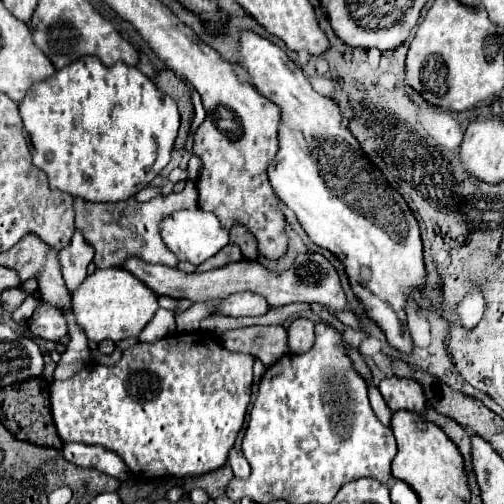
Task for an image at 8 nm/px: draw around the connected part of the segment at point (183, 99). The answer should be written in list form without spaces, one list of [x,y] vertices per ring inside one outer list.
[[[161,70],[157,74],[157,88],[161,92],[169,94],[179,106],[181,128],[179,128],[179,136],[175,140],[175,148],[181,150],[187,136],[189,136],[189,126],[191,126],[191,120],[193,120],[193,106],[191,106],[191,98],[189,98],[189,86],[179,76],[175,76],[175,72]]]

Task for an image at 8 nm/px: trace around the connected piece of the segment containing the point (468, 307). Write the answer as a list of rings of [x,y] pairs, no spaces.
[[[471,292],[463,298],[463,302],[459,304],[457,308],[457,314],[459,314],[459,320],[465,328],[473,328],[477,326],[477,322],[481,320],[481,314],[483,314],[483,296],[481,292]]]

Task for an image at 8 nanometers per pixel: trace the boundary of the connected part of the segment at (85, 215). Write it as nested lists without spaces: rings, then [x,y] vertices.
[[[187,180],[183,192],[169,194],[169,196],[155,196],[149,202],[137,202],[135,198],[129,198],[125,202],[105,202],[95,204],[77,198],[75,200],[75,228],[79,228],[85,236],[85,240],[95,248],[95,266],[97,268],[109,268],[109,266],[121,266],[127,256],[141,256],[143,260],[177,266],[179,260],[169,252],[169,248],[163,244],[159,234],[159,220],[169,216],[169,212],[183,210],[183,208],[197,208],[197,190],[191,180]]]

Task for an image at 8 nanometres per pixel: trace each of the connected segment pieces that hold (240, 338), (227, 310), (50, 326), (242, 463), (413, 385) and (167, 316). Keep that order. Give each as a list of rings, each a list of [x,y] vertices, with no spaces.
[[[249,326],[223,332],[225,348],[233,352],[245,352],[259,358],[268,368],[281,357],[289,354],[287,346],[287,330],[277,326]]]
[[[239,292],[223,300],[221,304],[221,314],[223,316],[263,316],[269,312],[269,304],[261,294],[253,292]]]
[[[43,304],[37,308],[37,312],[27,322],[31,332],[43,340],[59,342],[63,336],[67,336],[67,322],[63,318],[63,312],[57,310],[51,304]]]
[[[233,448],[229,452],[229,464],[231,464],[231,468],[233,468],[233,472],[235,472],[237,478],[247,478],[249,472],[251,472],[251,468],[249,468],[249,464],[247,464],[247,460],[245,460],[245,456],[243,456],[241,450]]]
[[[385,378],[377,388],[391,412],[409,410],[421,414],[425,410],[425,394],[421,392],[421,386],[415,380]]]
[[[159,308],[157,314],[153,316],[153,320],[139,334],[139,342],[151,344],[151,342],[157,342],[157,340],[173,334],[173,332],[175,332],[175,316],[173,316],[173,312]]]

